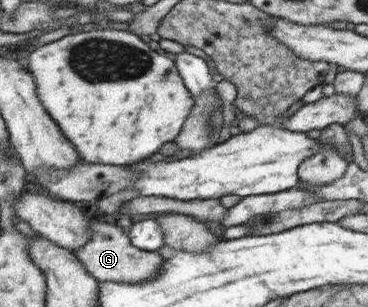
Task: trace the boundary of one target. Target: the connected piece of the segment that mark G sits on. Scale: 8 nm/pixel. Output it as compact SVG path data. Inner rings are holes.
M93 221L90 226L92 235L86 246L78 248L76 255L86 265L86 269L102 282L126 282L127 284L139 284L146 280L153 280L162 270L165 258L158 251L145 251L137 248L123 228L113 225L113 222Z

